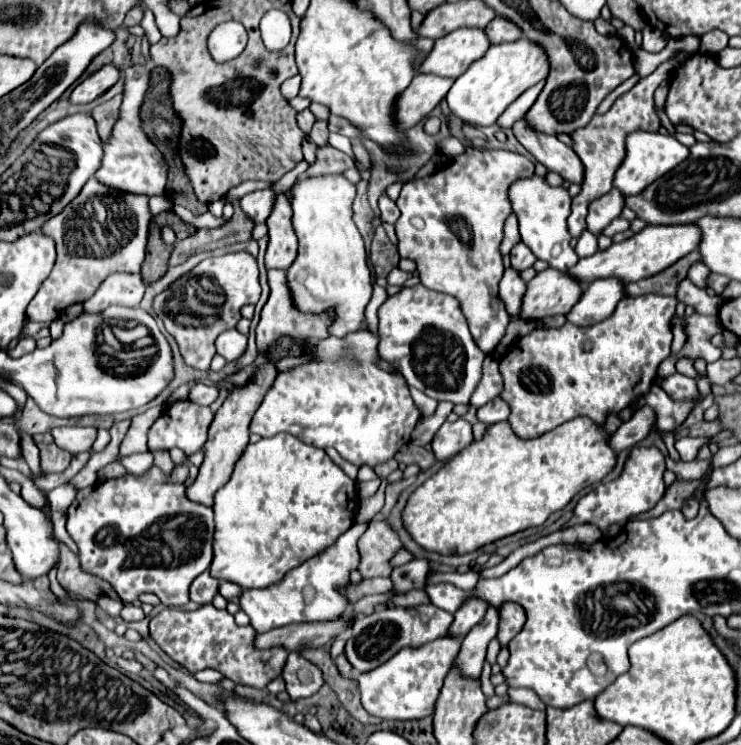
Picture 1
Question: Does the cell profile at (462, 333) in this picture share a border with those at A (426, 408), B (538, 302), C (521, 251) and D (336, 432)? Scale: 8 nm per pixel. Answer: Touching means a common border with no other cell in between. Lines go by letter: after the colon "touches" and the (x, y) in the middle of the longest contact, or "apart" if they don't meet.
A: touches (424, 392)
B: apart
C: apart
D: touches (377, 346)

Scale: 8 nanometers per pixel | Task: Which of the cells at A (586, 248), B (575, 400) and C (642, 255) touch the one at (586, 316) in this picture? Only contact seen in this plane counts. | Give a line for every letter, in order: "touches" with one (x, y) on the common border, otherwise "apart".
A: apart
B: touches (600, 320)
C: touches (606, 278)

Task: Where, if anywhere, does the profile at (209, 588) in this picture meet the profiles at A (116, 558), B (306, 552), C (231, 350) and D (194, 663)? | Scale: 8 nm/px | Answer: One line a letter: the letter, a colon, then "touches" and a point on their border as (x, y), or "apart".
A: touches (192, 582)
B: touches (213, 577)
C: apart
D: touches (203, 604)

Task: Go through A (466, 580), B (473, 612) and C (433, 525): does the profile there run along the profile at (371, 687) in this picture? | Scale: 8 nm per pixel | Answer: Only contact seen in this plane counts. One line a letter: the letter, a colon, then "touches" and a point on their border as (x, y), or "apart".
A: apart
B: touches (453, 637)
C: apart

